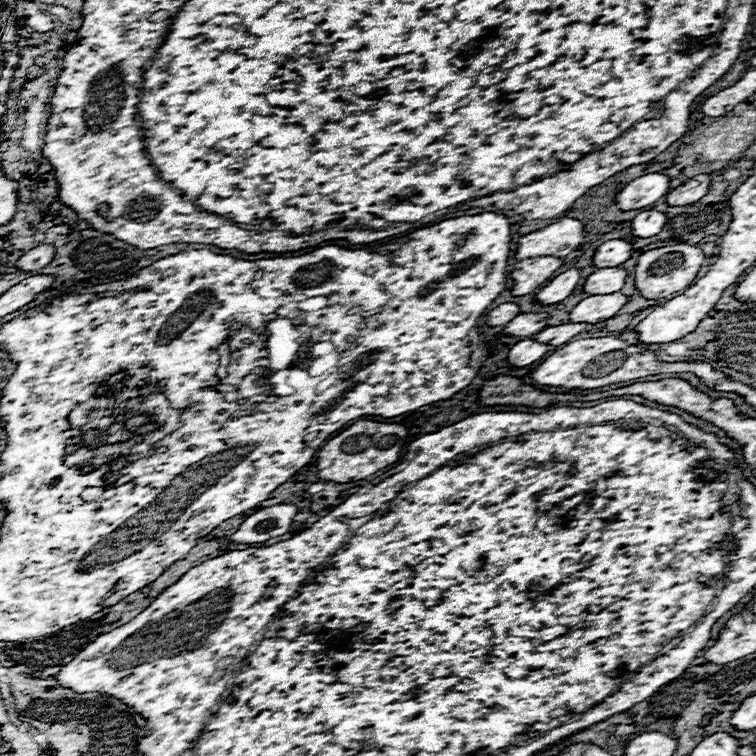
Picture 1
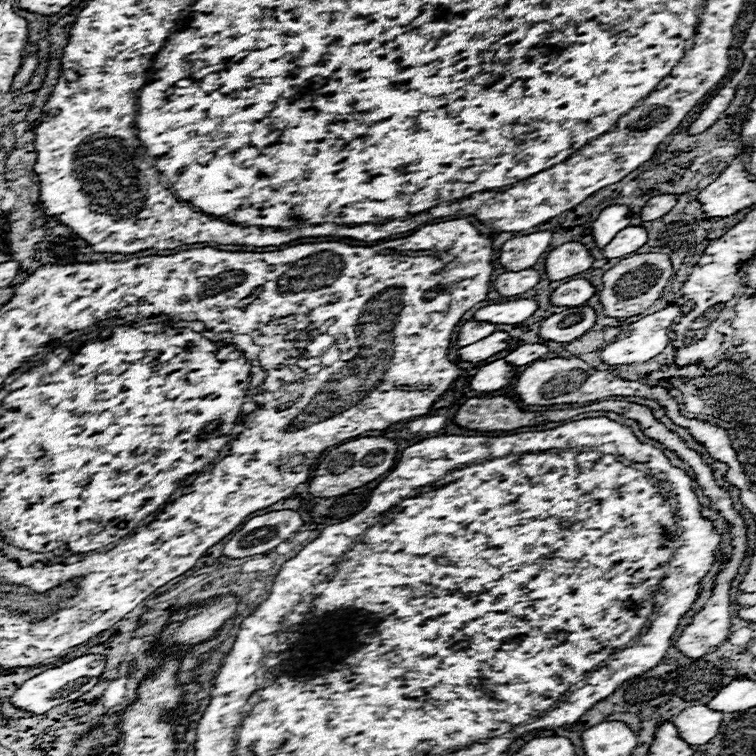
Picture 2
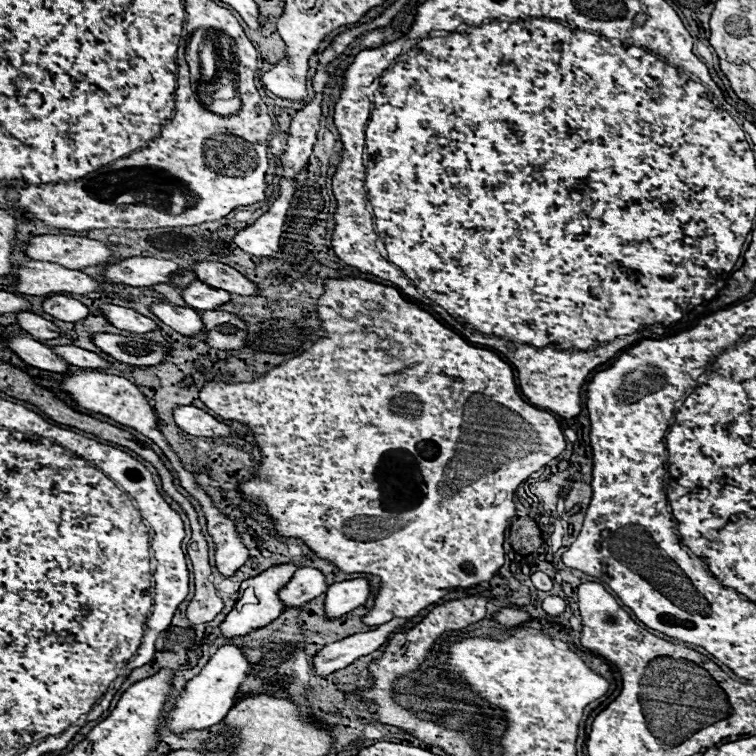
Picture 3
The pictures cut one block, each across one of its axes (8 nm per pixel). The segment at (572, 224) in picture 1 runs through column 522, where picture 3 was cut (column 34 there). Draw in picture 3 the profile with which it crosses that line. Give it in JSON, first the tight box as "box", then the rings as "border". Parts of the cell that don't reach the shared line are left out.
{"box":[24,234,112,270],"border":[[[66,234],[32,236],[28,244],[24,244],[24,254],[32,260],[54,262],[72,270],[82,270],[86,266],[104,266],[112,262],[106,244],[92,238]]]}

